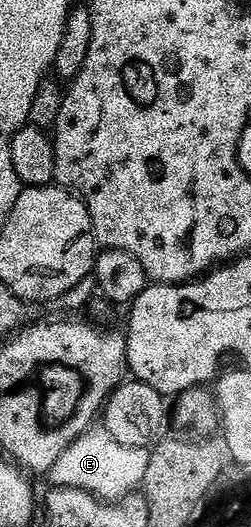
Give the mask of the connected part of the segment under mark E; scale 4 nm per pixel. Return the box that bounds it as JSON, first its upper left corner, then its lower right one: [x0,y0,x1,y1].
[49,430,150,502]

